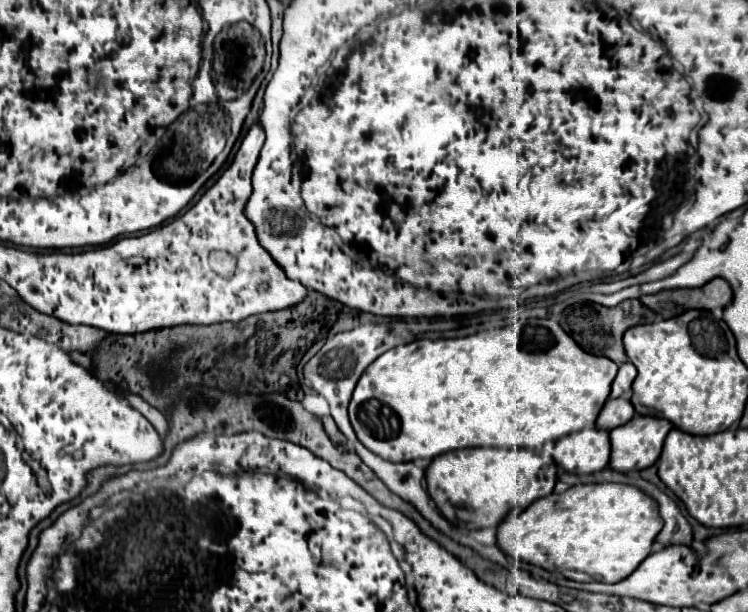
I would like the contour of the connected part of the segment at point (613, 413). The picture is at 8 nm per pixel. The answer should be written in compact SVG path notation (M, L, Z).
M610 398L604 404L604 410L600 412L600 416L596 420L596 428L610 432L610 430L626 424L632 416L634 416L634 406L630 404L630 400L626 400L626 398L616 398L616 400Z

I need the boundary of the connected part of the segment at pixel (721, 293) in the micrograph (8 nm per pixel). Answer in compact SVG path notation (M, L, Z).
M714 278L712 282L708 282L702 288L694 288L694 290L664 290L652 296L642 296L640 302L644 306L648 306L650 310L658 310L658 306L662 306L664 302L674 302L686 310L698 308L698 310L714 310L714 308L724 308L732 302L732 288L726 280L722 278Z

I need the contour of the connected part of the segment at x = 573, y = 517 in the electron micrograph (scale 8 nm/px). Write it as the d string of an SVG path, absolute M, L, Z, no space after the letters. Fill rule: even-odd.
M578 484L568 488L564 494L544 496L518 516L508 514L496 528L496 542L504 554L514 560L522 560L540 566L548 572L560 572L564 578L574 582L604 582L612 584L624 580L636 566L652 552L656 534L662 530L662 518L658 504L634 486L620 484Z

